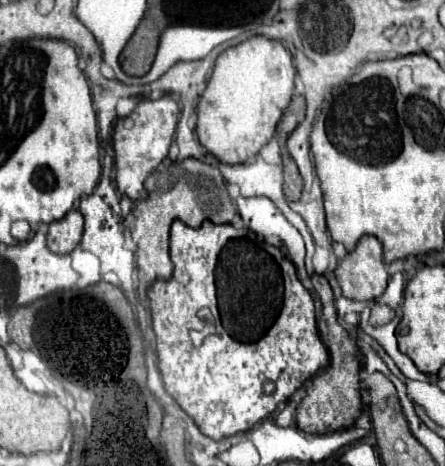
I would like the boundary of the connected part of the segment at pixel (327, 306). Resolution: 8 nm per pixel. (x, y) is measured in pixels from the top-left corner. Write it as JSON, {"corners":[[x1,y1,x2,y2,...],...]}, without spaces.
{"corners":[[314,274,312,284,314,284,316,294,322,300,320,334,322,334,322,342,330,354,330,366,312,378,310,386,306,388,306,398,298,406,296,422,298,422,298,428,308,434,324,434,324,432,332,432,332,430,340,430,340,428,350,428,360,416,360,378,358,378,360,350,338,320,332,288,330,288,328,280,324,276]]}

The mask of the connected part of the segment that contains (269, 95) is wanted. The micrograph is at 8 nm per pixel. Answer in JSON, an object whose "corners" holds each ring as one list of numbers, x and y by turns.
{"corners":[[252,36,224,50,198,104,196,134,200,144,224,164,240,164,256,156,272,140,282,112,290,104,296,68,290,52,276,40]]}

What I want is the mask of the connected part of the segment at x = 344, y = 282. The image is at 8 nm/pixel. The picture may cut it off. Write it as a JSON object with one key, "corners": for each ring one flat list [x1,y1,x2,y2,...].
{"corners":[[360,238,354,252,340,260,334,274,346,298,360,302,378,300,388,284,388,270,382,260,382,244,378,238]]}

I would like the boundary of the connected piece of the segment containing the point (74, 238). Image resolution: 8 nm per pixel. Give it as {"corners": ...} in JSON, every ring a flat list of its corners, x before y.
{"corners":[[70,210,62,220,56,220,48,228,48,248,54,254,70,254,82,240,84,218,78,210]]}

